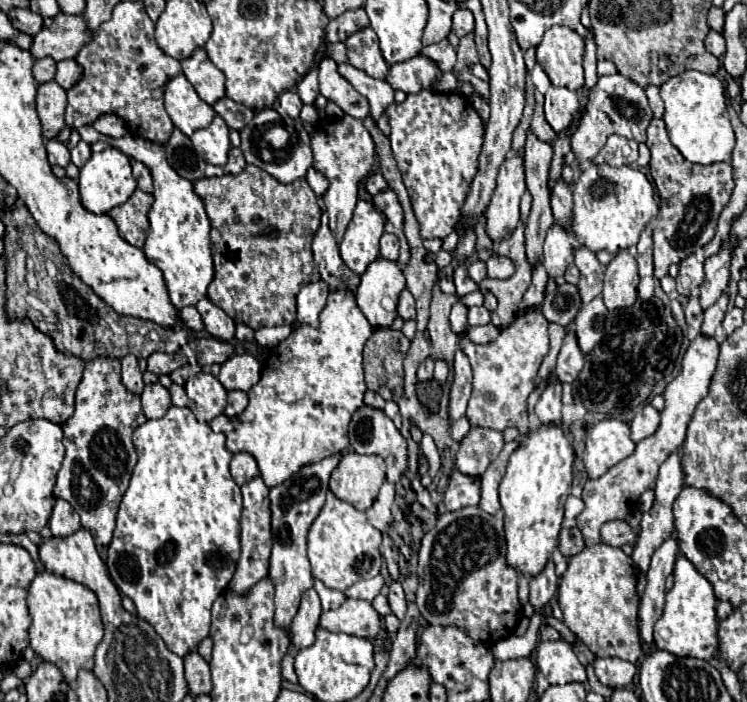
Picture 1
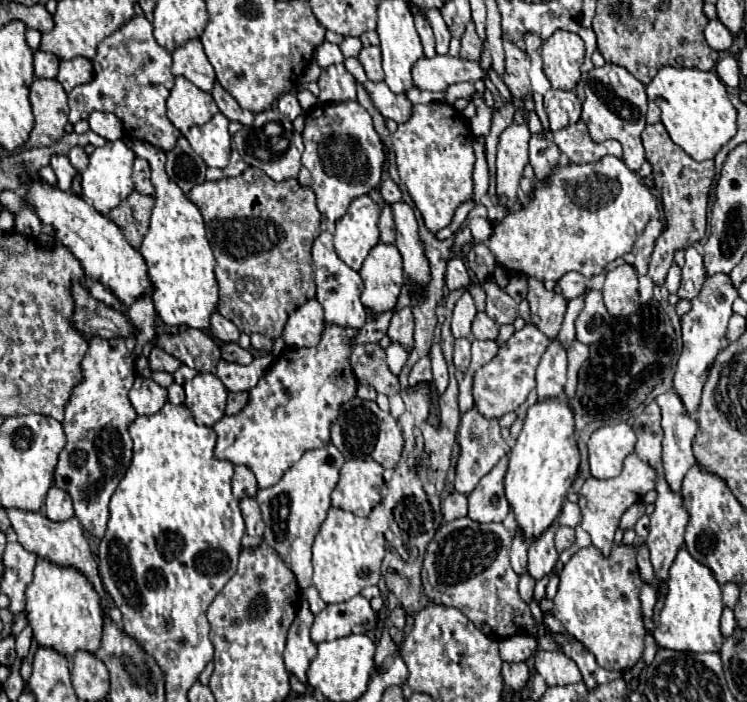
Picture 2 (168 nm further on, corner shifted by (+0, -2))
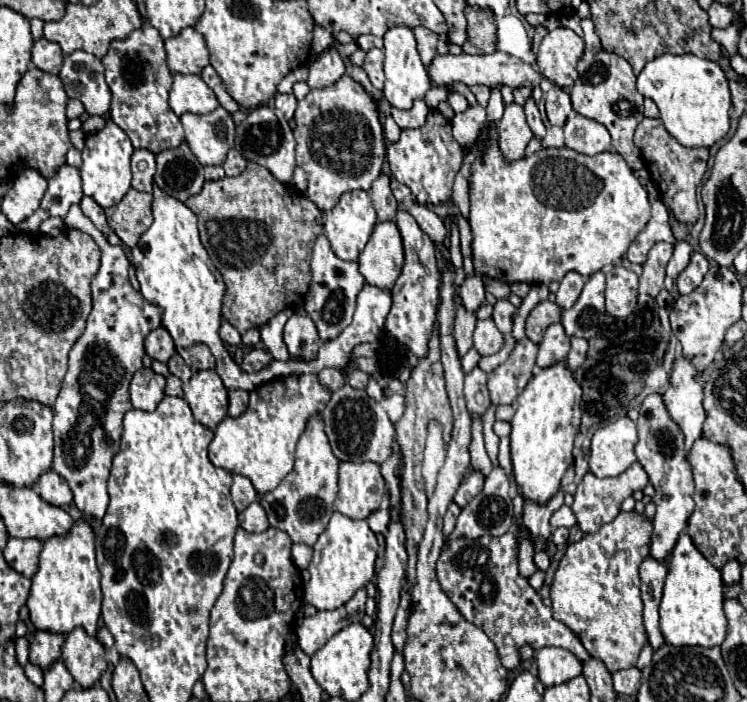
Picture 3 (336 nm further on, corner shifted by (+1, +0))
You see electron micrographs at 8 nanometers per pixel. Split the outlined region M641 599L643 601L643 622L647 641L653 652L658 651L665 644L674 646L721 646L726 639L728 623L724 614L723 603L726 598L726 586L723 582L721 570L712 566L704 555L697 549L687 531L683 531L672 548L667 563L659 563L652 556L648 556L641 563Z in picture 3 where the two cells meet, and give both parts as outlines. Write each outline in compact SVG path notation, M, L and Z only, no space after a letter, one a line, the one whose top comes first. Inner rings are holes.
M683 531L666 563L667 576L659 607L659 627L665 644L674 646L721 646L726 639L728 623L723 603L726 586L721 570L712 566L697 549L687 531Z
M648 556L641 563L639 570L644 629L646 630L648 644L652 647L653 652L658 651L665 645L659 627L659 607L667 573L666 563L659 563L652 556Z

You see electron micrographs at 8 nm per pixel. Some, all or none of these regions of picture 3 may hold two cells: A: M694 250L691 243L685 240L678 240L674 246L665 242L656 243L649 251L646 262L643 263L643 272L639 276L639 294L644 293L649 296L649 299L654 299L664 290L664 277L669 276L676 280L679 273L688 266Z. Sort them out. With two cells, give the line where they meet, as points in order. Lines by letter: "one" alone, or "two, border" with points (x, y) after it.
A: two, border (673, 246), (672, 254), (665, 269), (667, 275)

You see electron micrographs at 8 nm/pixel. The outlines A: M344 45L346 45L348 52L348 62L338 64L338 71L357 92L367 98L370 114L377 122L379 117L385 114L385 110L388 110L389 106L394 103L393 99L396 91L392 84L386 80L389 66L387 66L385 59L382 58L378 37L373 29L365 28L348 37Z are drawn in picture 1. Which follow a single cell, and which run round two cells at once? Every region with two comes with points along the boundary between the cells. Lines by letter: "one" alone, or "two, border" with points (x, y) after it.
A: two, border (347, 62), (374, 78), (385, 80)

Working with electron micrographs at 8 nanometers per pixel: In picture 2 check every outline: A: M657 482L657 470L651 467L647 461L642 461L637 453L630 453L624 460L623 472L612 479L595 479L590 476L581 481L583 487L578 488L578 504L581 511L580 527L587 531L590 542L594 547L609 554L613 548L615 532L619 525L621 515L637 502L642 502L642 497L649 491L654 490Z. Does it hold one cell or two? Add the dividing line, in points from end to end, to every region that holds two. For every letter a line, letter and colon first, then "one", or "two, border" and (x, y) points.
A: one

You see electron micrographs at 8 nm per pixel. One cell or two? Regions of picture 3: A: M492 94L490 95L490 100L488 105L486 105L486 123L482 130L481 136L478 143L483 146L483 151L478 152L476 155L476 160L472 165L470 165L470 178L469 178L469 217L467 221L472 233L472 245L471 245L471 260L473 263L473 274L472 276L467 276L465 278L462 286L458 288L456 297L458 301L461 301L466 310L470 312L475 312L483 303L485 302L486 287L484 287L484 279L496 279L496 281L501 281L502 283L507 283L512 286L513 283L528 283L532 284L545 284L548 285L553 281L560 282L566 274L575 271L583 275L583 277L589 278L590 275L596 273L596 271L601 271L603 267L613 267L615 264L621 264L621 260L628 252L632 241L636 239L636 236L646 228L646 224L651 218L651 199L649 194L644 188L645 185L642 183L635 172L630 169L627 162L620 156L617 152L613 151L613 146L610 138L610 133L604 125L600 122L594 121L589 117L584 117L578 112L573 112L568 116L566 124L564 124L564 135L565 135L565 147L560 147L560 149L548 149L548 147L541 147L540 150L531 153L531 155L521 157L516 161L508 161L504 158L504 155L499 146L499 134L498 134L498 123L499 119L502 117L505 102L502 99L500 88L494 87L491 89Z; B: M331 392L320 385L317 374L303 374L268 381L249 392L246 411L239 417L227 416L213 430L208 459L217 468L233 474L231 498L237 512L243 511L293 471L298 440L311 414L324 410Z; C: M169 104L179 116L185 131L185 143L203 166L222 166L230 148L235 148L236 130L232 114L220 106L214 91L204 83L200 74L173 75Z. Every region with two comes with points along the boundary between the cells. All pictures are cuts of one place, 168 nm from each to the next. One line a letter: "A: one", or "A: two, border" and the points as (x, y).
A: two, border (565, 146), (591, 155), (604, 150), (612, 150)
B: two, border (233, 474), (243, 474), (251, 482), (255, 493), (259, 497)
C: two, border (219, 106), (205, 114), (183, 112), (178, 115)

